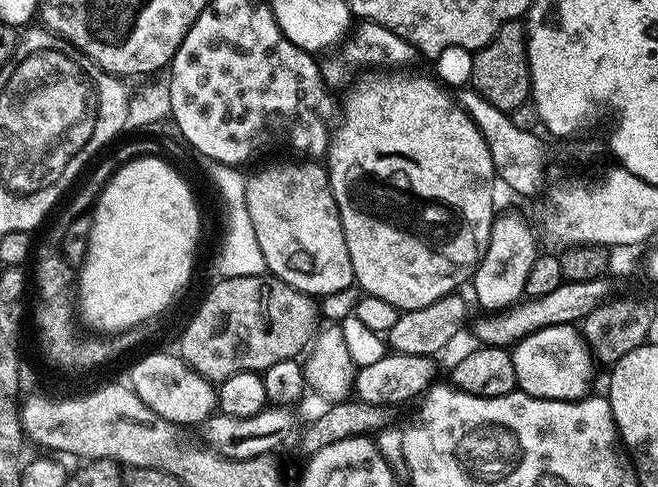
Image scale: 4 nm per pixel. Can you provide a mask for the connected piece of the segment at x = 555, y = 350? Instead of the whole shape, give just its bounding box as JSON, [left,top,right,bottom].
[511,324,594,400]

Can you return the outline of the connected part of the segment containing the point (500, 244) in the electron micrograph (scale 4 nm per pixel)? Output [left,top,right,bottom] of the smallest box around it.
[470,214,538,314]

